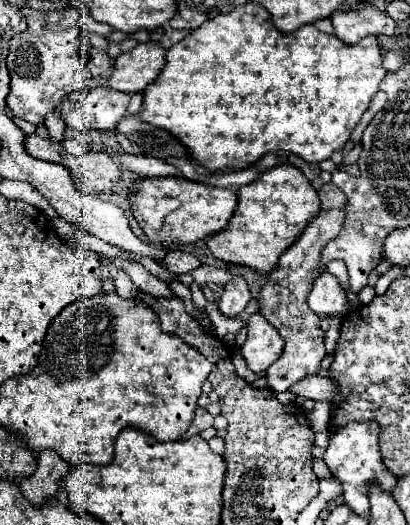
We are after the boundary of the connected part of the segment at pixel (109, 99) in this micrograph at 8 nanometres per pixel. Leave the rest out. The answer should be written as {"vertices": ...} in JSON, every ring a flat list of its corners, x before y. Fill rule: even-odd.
{"vertices":[[98,86,86,94,78,106,80,130,110,132,126,116,130,94,114,92,112,88]]}

